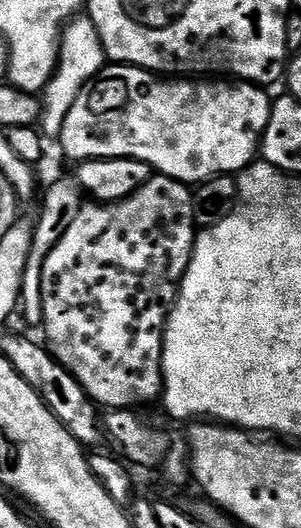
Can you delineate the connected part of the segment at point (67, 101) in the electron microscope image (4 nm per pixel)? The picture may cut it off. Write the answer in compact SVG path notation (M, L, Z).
M87 17L73 18L65 26L60 37L60 63L56 66L56 72L52 74L52 79L45 85L42 92L42 110L38 127L45 136L59 136L63 122L66 120L66 115L70 113L74 101L78 100L82 89L105 66L104 46L98 37L98 29L94 29L94 21Z

